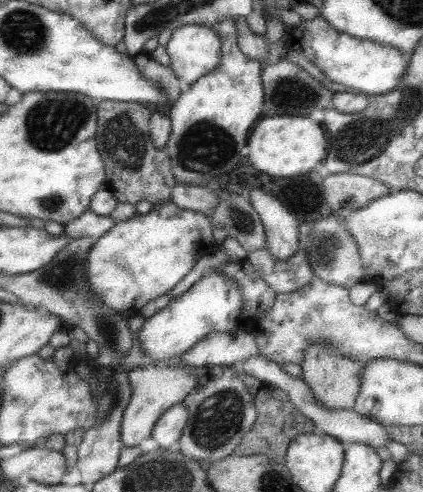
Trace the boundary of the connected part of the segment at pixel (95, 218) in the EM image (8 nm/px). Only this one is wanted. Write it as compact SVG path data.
M89 209L80 217L65 224L63 233L71 237L72 240L88 237L95 241L102 237L114 224L115 221L110 216L96 215Z

